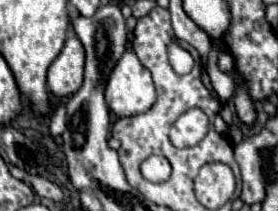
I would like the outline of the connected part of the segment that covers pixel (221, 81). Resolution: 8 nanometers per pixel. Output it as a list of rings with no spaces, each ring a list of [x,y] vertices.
[[[212,47],[210,51],[210,57],[208,57],[208,75],[210,75],[210,81],[212,81],[212,87],[218,95],[218,99],[222,103],[228,103],[232,93],[234,93],[234,75],[232,73],[222,73],[216,65],[216,59],[218,59],[218,49]]]

